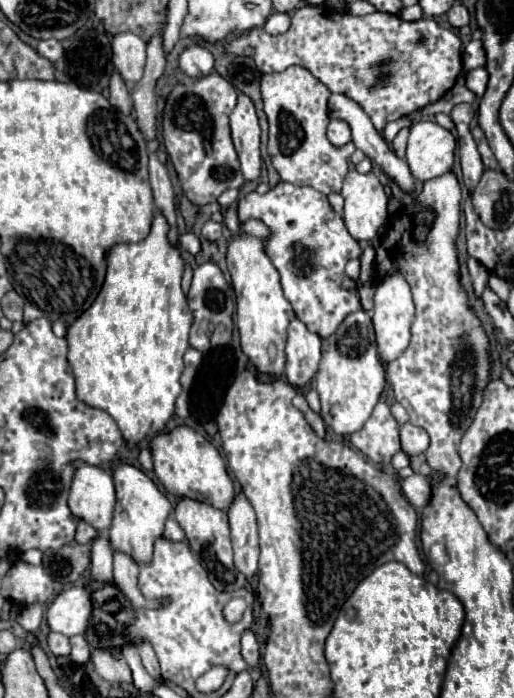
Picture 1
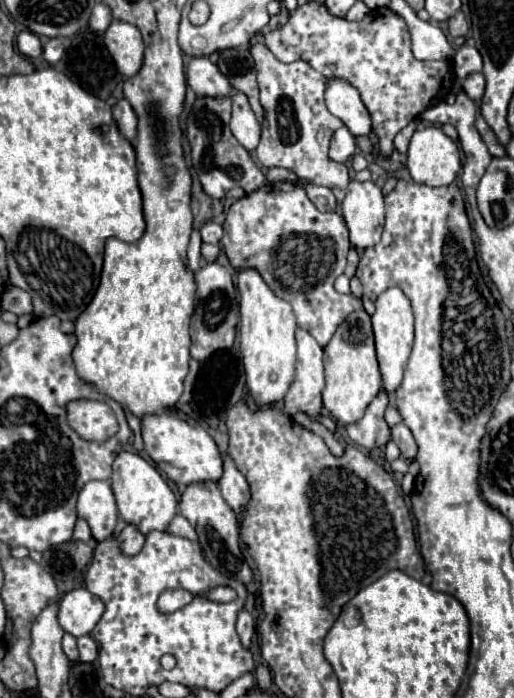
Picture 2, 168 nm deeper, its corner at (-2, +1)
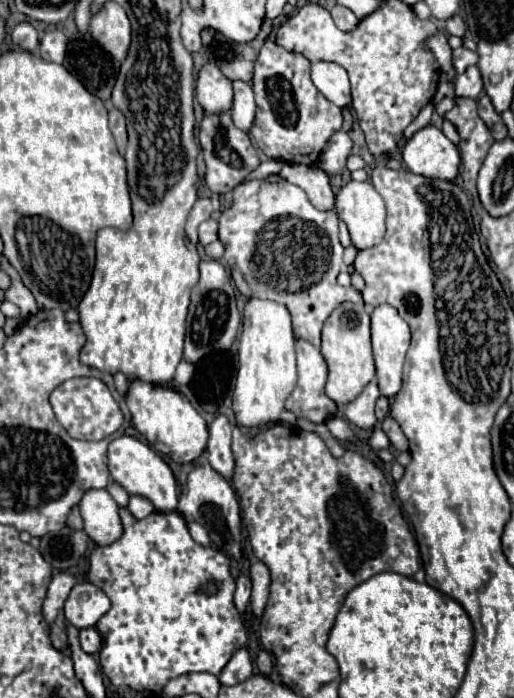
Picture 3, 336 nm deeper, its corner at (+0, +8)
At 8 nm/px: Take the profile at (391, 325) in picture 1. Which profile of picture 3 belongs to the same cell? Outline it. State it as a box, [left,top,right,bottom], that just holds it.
[371,304,411,396]

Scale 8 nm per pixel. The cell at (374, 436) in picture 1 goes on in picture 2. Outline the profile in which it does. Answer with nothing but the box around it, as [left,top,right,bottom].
[347,389,389,449]

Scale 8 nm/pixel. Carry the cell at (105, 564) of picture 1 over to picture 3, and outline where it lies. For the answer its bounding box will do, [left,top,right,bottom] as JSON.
[107,484,129,508]

